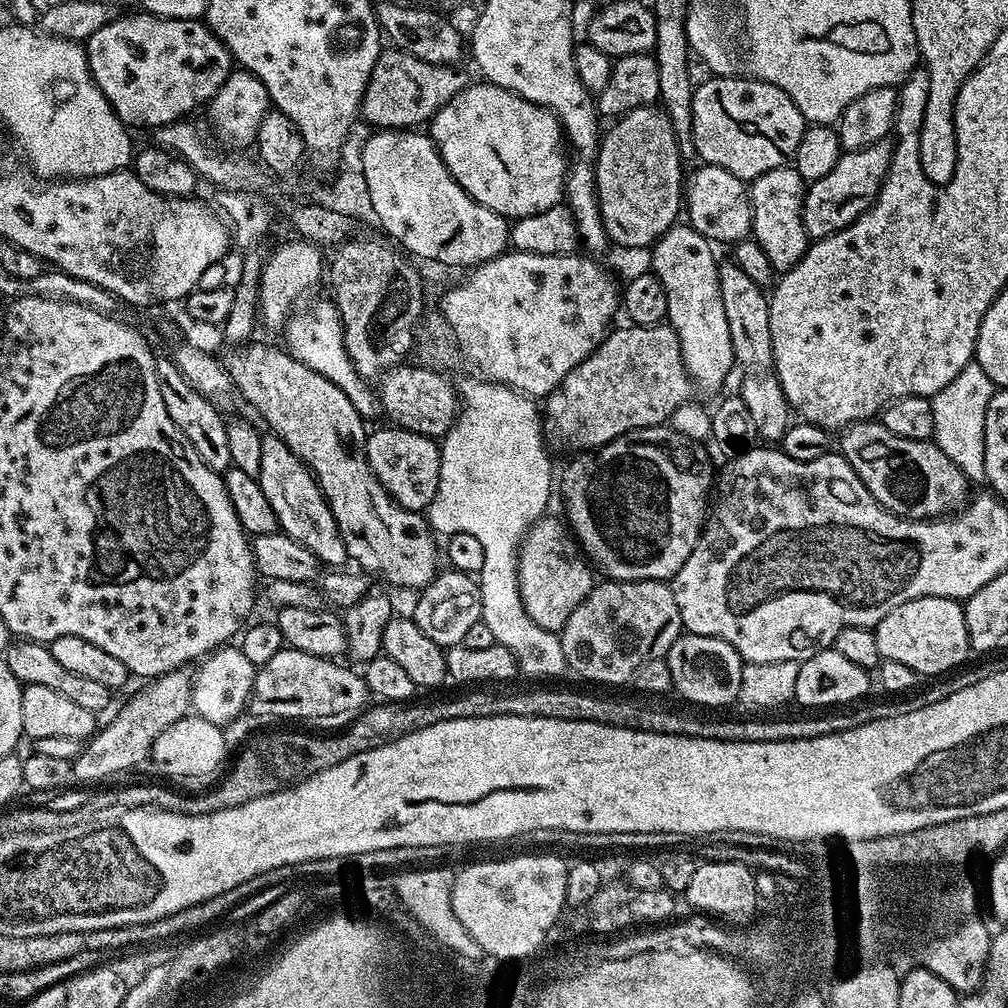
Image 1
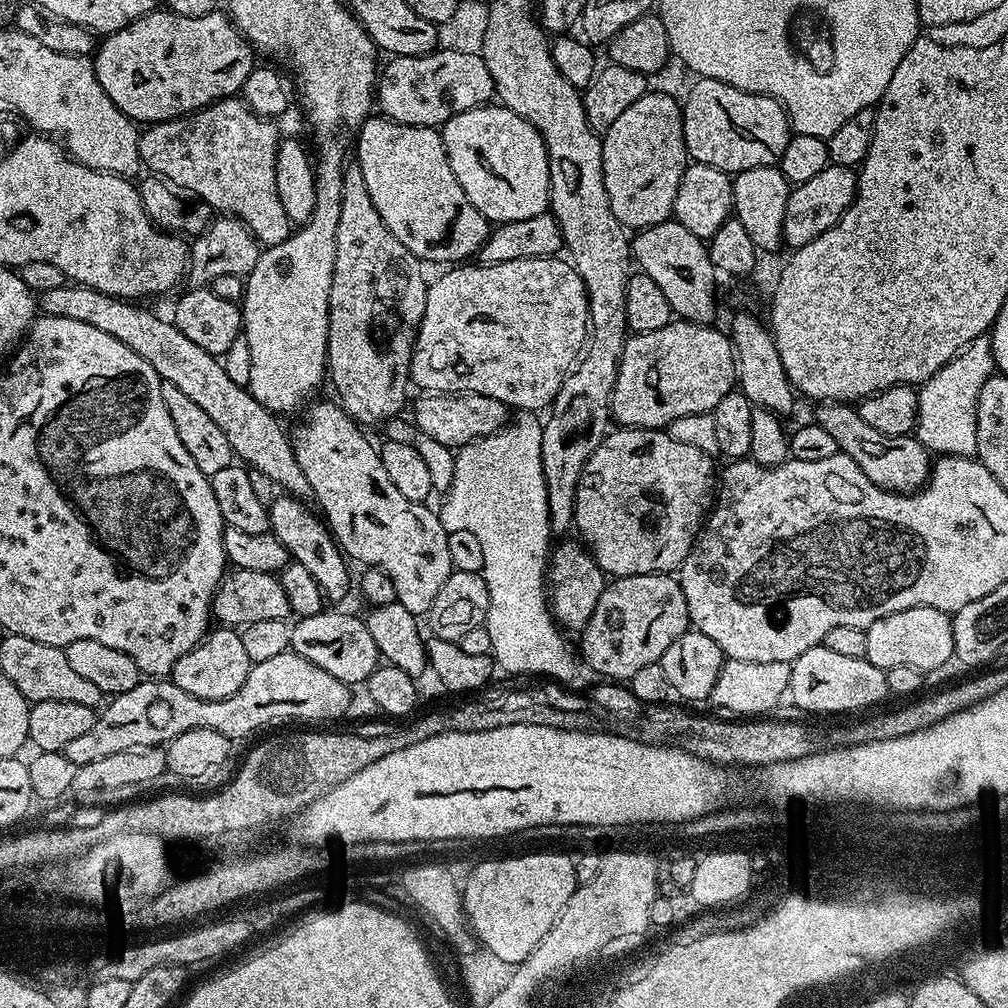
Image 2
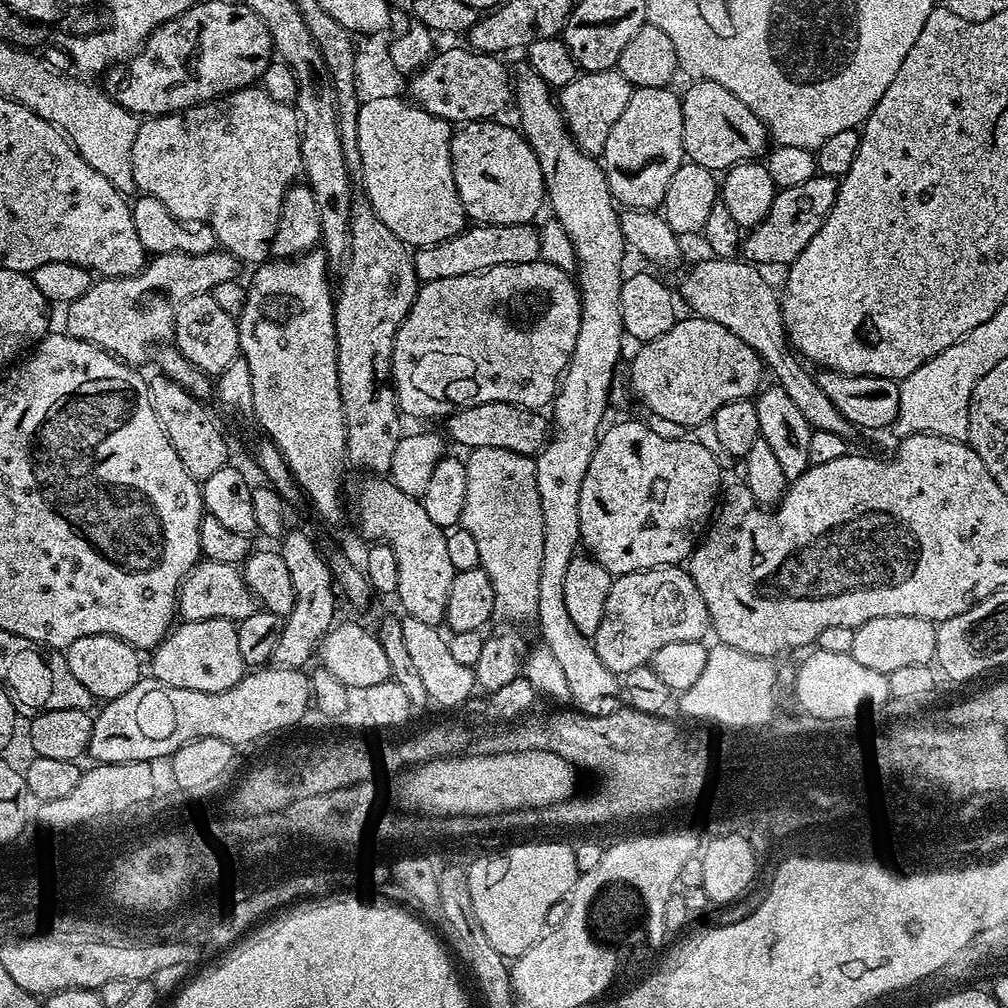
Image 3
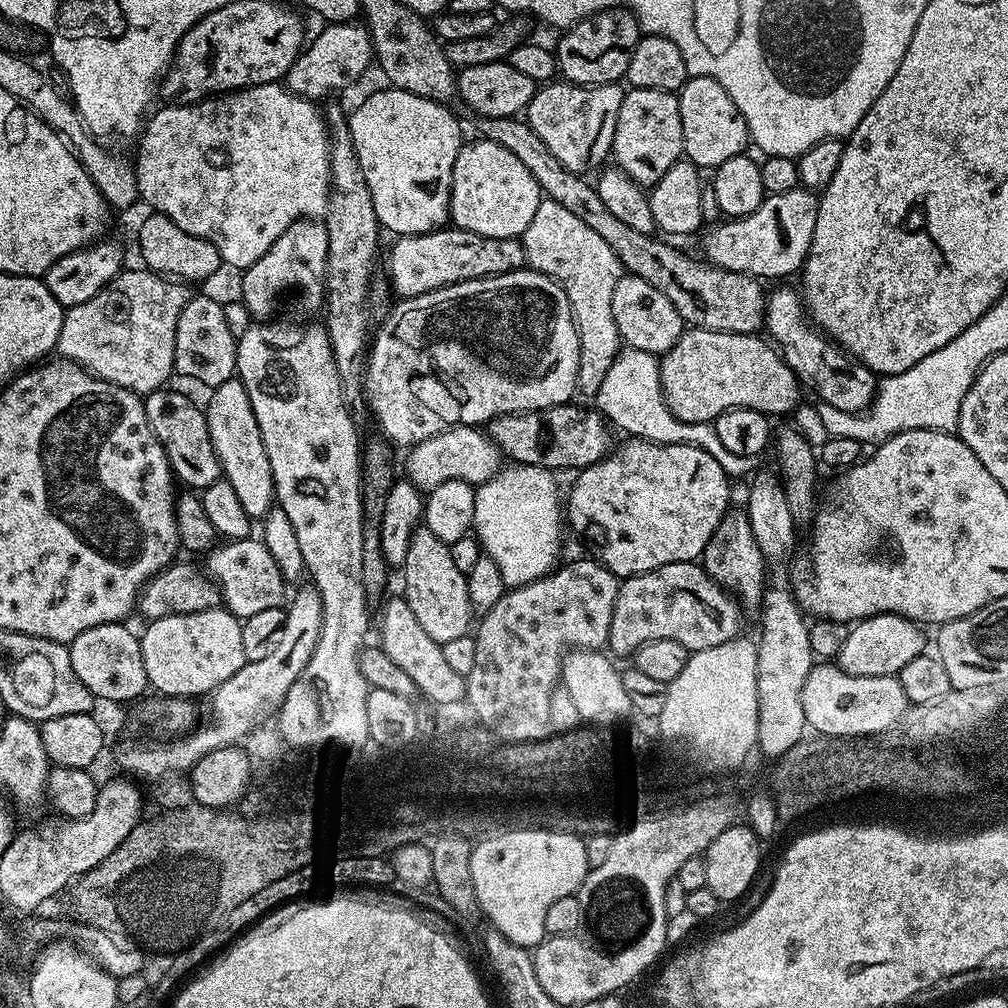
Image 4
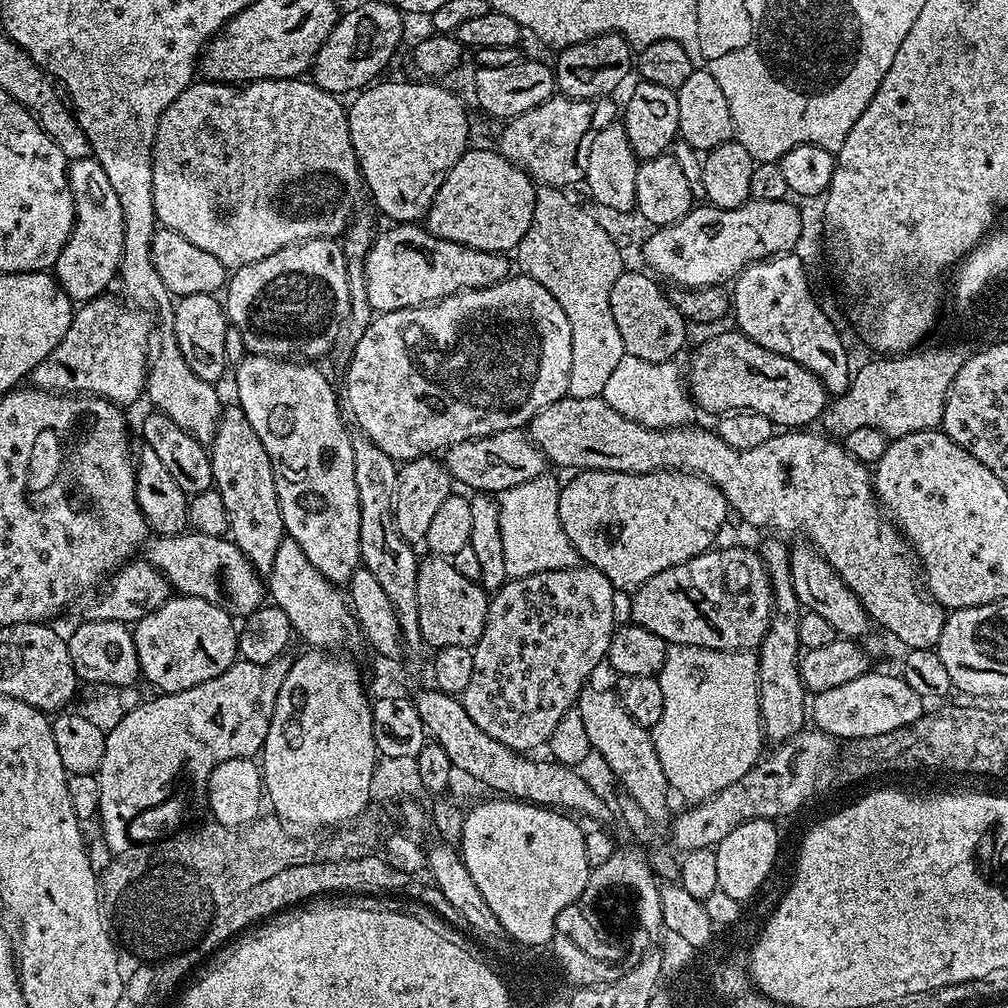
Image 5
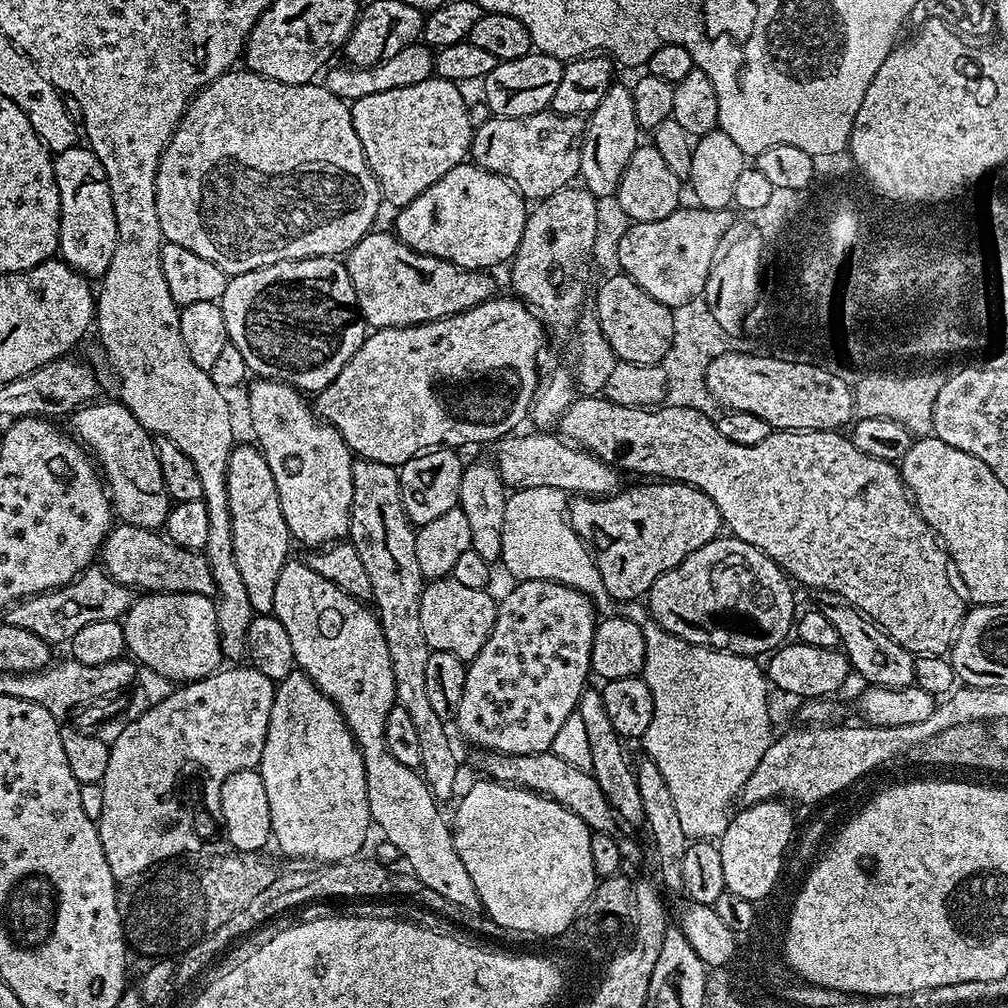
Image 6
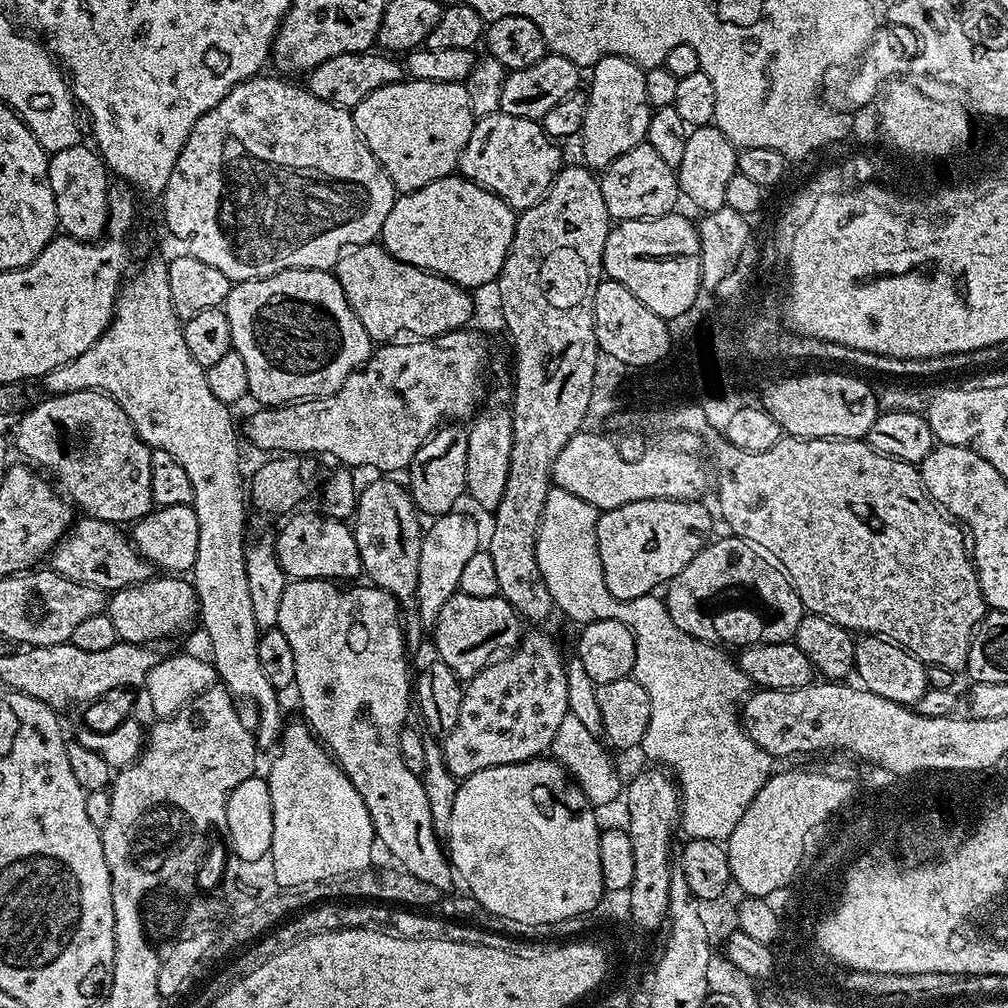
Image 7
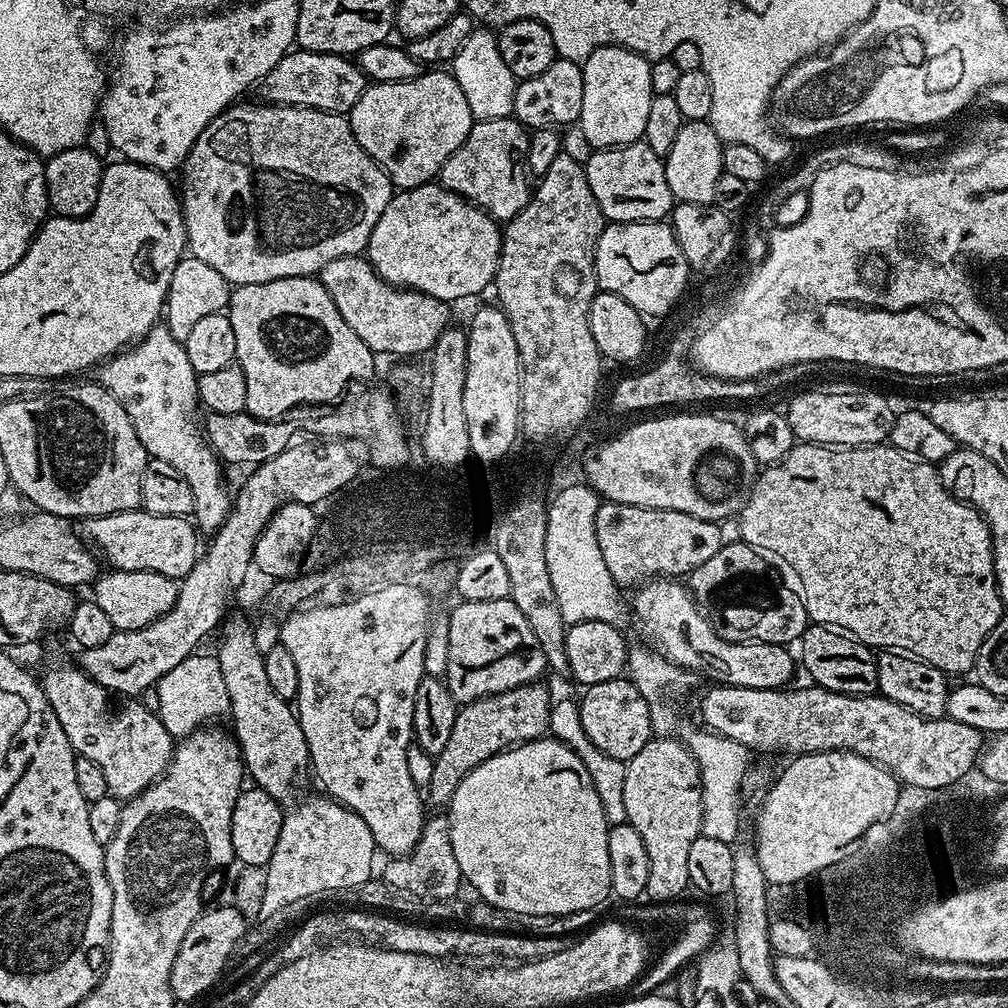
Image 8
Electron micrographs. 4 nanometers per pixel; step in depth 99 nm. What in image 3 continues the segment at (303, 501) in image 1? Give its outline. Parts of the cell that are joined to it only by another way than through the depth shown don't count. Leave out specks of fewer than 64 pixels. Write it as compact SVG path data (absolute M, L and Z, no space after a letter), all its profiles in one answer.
M289 531L279 541L278 551L290 570L296 591L296 605L284 622L284 629L272 651L272 660L277 665L303 669L307 660L313 659L320 639L328 633L336 616L336 596L332 572L328 569L327 559L316 549L316 544L304 532Z

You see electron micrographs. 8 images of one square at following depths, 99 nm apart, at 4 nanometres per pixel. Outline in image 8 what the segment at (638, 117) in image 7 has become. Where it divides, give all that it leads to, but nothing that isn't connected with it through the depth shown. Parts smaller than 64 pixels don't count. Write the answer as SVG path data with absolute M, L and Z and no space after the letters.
M607 44L596 48L590 58L582 61L584 85L582 86L582 114L578 129L584 140L596 150L620 148L624 144L637 143L646 130L646 117L650 111L650 102L654 95L650 86L650 62L645 56L631 52L629 48L620 48L617 44Z

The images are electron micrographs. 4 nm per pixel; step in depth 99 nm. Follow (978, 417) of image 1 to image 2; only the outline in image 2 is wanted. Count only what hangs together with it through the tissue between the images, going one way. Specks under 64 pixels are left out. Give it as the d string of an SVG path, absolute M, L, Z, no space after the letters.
M987 335L974 338L953 360L946 362L942 370L938 370L931 378L919 385L920 401L918 402L918 418L916 419L915 437L921 440L929 453L940 456L976 456L978 442L978 394L982 394L982 386L996 372L996 363L992 357L992 342Z

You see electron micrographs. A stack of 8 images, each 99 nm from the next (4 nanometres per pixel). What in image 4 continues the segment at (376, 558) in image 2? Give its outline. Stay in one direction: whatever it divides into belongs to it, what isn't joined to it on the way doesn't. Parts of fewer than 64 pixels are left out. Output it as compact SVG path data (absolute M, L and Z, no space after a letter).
M417 528L412 533L412 541L406 550L406 562L402 565L402 572L402 595L410 610L414 610L418 626L422 626L426 634L430 634L435 644L443 646L453 638L469 635L474 624L474 613L470 606L468 578L465 572L458 570L458 566L454 566L454 558L450 558L448 545L434 538L434 534L430 534L427 528Z

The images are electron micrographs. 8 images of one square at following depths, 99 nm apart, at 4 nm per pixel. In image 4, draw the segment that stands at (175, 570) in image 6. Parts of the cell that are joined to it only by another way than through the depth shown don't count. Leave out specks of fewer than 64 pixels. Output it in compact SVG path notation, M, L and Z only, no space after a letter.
M263 539L228 540L222 544L207 553L206 575L220 589L223 607L241 618L259 614L262 610L281 607L286 600L286 581L278 570L278 562L274 562L270 550L266 550Z

